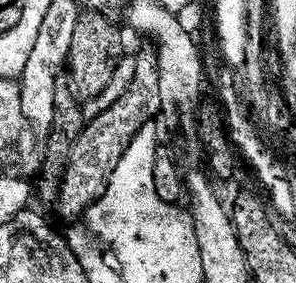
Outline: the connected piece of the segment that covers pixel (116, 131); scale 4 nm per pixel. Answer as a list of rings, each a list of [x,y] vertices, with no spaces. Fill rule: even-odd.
[[[149,47],[139,51],[138,58],[134,61],[134,74],[123,87],[122,93],[120,89],[113,103],[104,107],[104,111],[93,114],[83,124],[80,135],[72,143],[66,170],[58,183],[56,206],[58,205],[60,216],[78,219],[85,214],[86,208],[97,201],[106,189],[116,163],[120,163],[128,143],[136,139],[136,131],[151,124],[155,120],[154,116],[161,113],[158,54]]]

